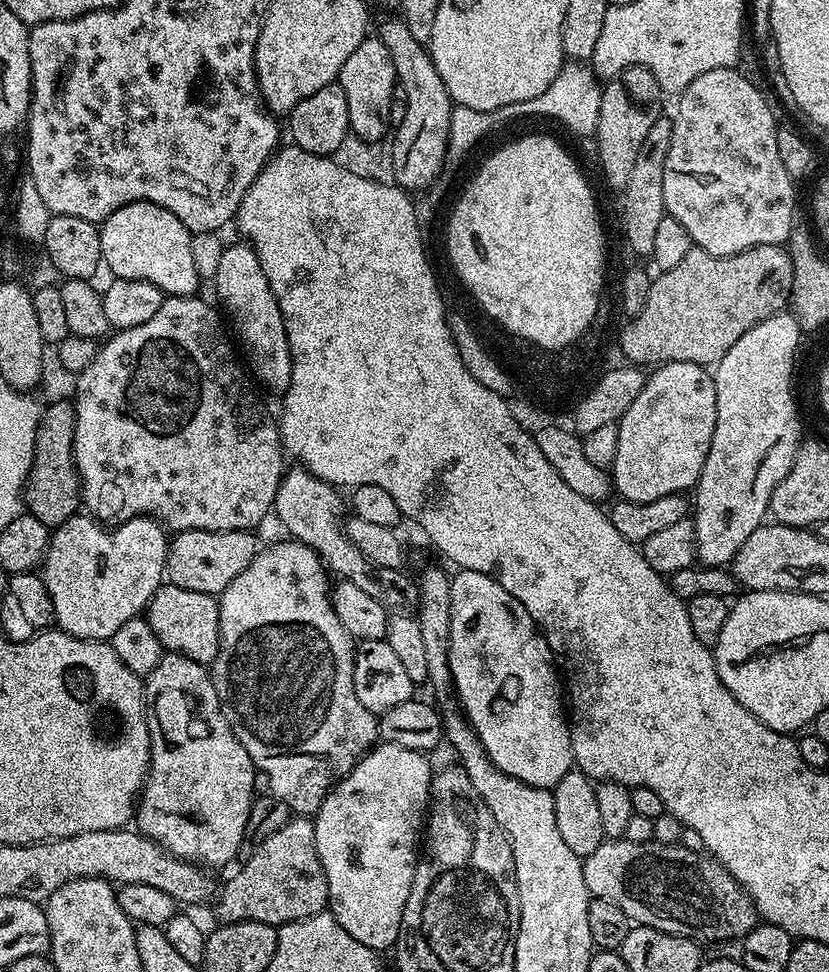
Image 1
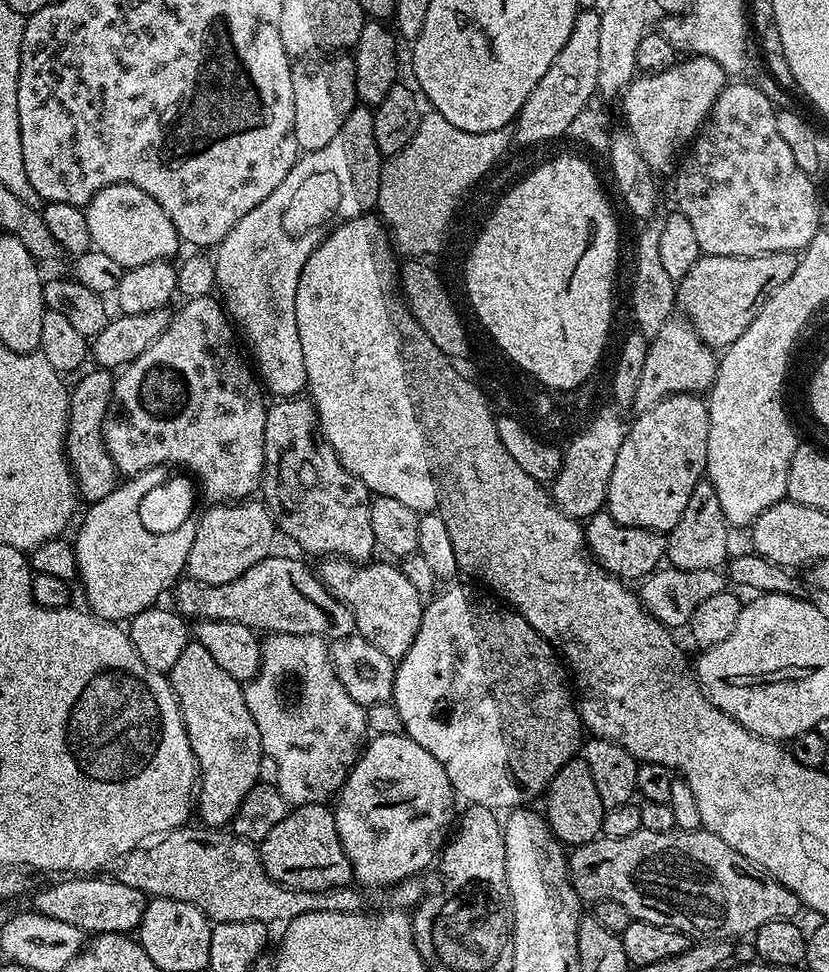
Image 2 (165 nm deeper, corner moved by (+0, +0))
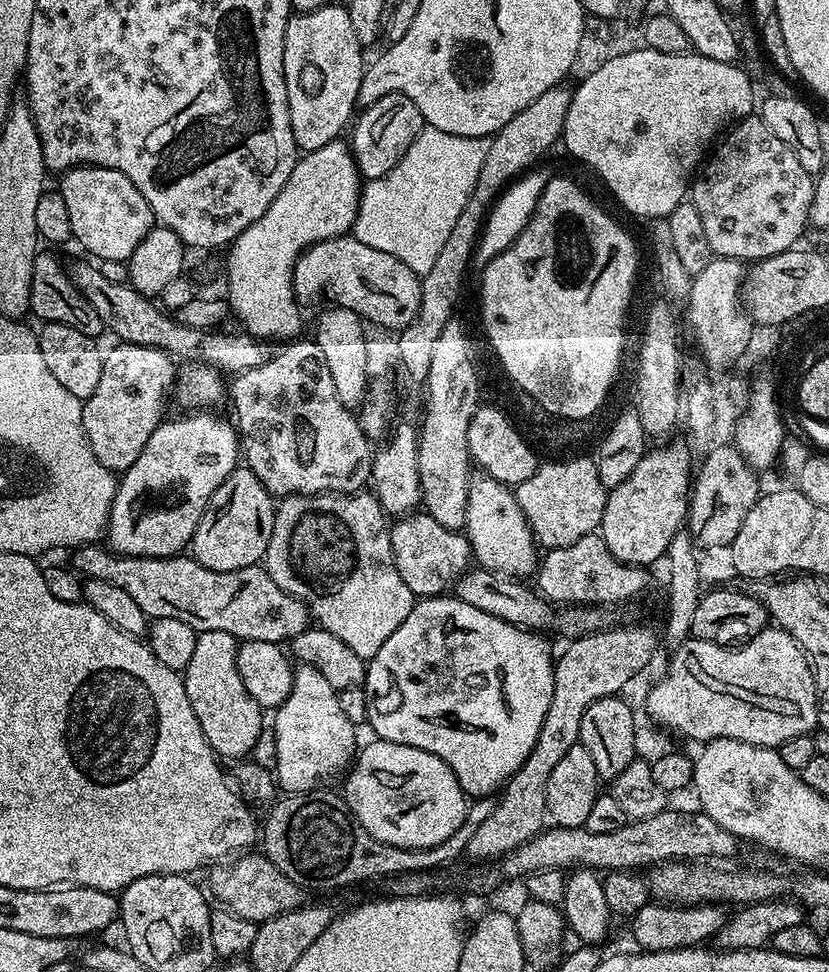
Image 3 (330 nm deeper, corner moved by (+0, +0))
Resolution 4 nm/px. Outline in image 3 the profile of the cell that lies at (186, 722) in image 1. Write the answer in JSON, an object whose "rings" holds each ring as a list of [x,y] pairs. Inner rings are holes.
{"rings":[[[206,630],[197,635],[194,642],[194,658],[190,658],[188,665],[182,669],[186,698],[190,698],[190,706],[194,706],[194,714],[202,726],[202,734],[206,734],[213,752],[220,758],[225,758],[224,756],[247,757],[251,753],[248,751],[259,742],[260,731],[263,728],[265,731],[266,728],[265,713],[259,702],[250,694],[250,690],[246,690],[236,669],[237,649],[238,641],[230,634],[225,634],[222,630]]]}

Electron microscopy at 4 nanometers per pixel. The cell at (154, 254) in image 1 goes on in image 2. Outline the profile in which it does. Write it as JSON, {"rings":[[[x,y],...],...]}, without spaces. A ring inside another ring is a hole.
{"rings":[[[111,184],[98,190],[84,213],[86,226],[90,226],[92,248],[114,258],[114,262],[126,270],[155,260],[171,261],[172,255],[182,248],[178,230],[174,230],[174,222],[170,222],[170,214],[166,214],[146,190],[138,190],[133,184]]]}

